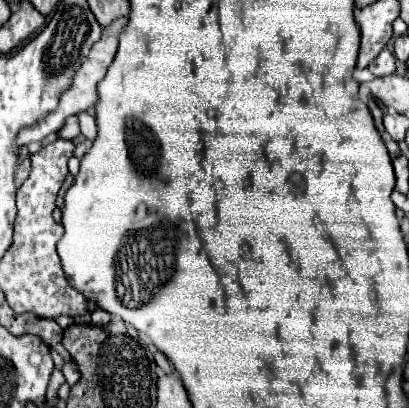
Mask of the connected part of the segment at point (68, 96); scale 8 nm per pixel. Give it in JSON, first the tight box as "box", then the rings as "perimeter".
{"box":[16,18,126,146],"perimeter":[[[120,18],[120,20],[114,20],[110,26],[106,26],[106,28],[102,30],[102,38],[98,40],[98,44],[94,44],[94,46],[90,48],[90,54],[88,54],[86,62],[84,62],[84,64],[80,66],[80,70],[76,72],[76,76],[74,76],[72,84],[68,86],[68,90],[62,92],[62,96],[60,96],[60,106],[56,106],[56,110],[48,112],[48,116],[44,116],[44,120],[40,120],[40,124],[32,124],[32,126],[28,126],[28,128],[22,128],[22,130],[20,130],[20,136],[16,136],[16,144],[28,146],[30,142],[44,140],[48,134],[56,132],[56,130],[64,124],[64,120],[66,120],[68,116],[78,114],[78,112],[86,112],[88,108],[92,108],[92,106],[96,104],[96,100],[98,100],[96,84],[98,84],[100,76],[106,74],[108,66],[110,66],[112,60],[114,60],[114,54],[116,54],[116,48],[118,48],[118,36],[120,36],[120,30],[122,30],[124,26],[126,26],[126,18]]]}

